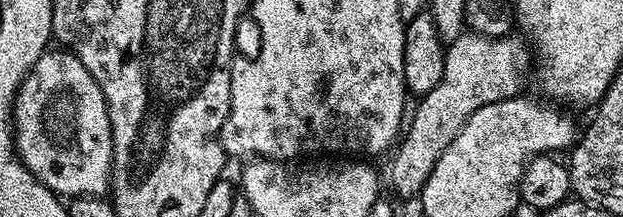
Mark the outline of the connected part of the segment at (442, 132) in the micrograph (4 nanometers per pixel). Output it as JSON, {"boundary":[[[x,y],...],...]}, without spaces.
{"boundary":[[[465,33],[458,41],[447,44],[442,79],[417,102],[420,104],[413,115],[411,112],[410,122],[395,148],[396,156],[388,167],[388,179],[402,198],[415,200],[419,196],[430,173],[434,173],[434,165],[438,165],[438,157],[446,153],[446,145],[458,137],[462,125],[466,125],[482,105],[515,99],[521,94],[524,74],[533,70],[534,55],[523,38],[514,36],[509,33],[495,39]]]}

